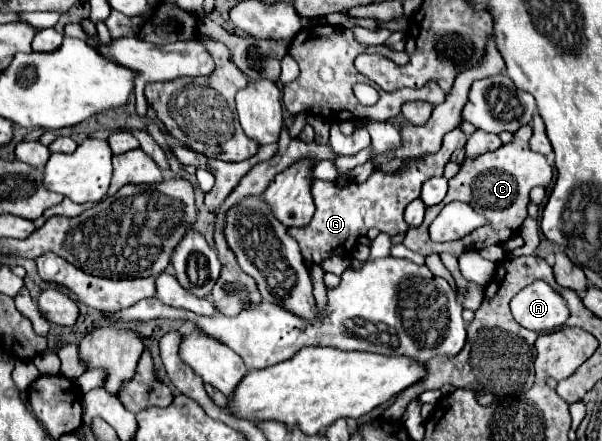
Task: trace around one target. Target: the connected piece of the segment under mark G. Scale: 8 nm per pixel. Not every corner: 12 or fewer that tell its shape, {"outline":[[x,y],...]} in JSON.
{"outline":[[457,125],[403,177],[343,189],[313,181],[313,221],[289,231],[305,261],[347,257],[377,227],[405,233],[405,207],[467,135]]}

